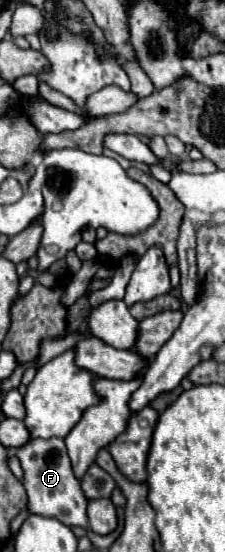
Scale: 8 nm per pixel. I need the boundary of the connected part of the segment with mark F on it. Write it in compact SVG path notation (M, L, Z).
M53 437L53 439L35 439L27 443L25 447L17 449L17 457L23 467L23 485L29 495L29 511L45 517L55 517L61 523L73 527L83 527L87 529L87 499L81 491L79 479L73 473L65 439Z

